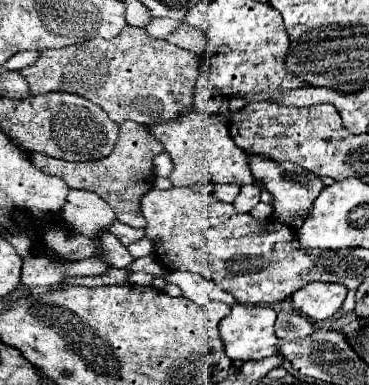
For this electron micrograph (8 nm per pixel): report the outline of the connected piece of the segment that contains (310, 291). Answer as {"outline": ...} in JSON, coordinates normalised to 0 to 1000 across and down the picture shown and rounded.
{"outline":[[[840,732],[791,764],[791,795],[808,816],[840,821],[846,831],[883,831],[916,810],[938,758],[921,738]]]}

